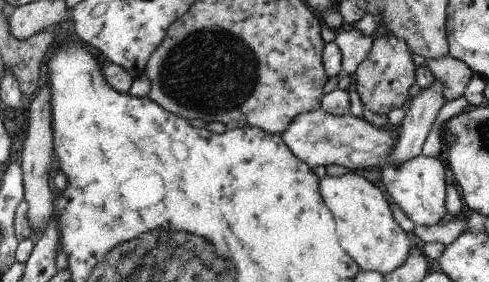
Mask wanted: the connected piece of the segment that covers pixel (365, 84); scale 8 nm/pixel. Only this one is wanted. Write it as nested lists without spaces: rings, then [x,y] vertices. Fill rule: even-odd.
[[[389,33],[374,40],[372,49],[360,63],[353,76],[357,80],[357,91],[362,104],[371,112],[387,115],[394,108],[406,108],[411,96],[409,88],[416,83],[417,66],[411,58],[412,52],[403,39],[398,39]]]

